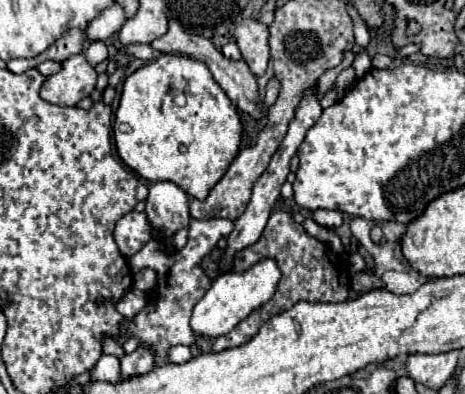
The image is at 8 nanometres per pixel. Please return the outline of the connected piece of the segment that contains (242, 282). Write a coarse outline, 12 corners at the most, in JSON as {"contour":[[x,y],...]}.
{"contour":[[272,257],[222,273],[194,305],[196,335],[220,337],[272,299]]}

